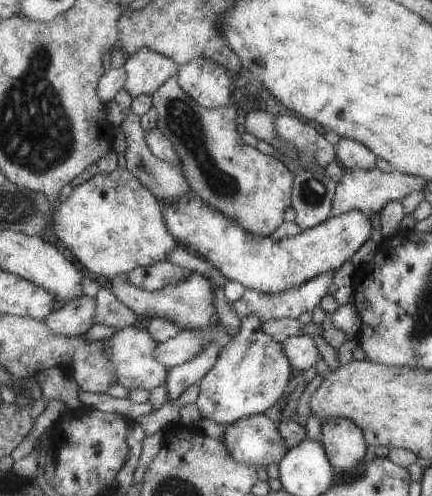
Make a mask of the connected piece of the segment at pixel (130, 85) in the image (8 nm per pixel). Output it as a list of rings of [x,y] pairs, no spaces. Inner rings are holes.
[[[145,46],[128,58],[123,66],[128,73],[125,89],[134,97],[154,95],[175,74],[180,65],[169,56]]]

